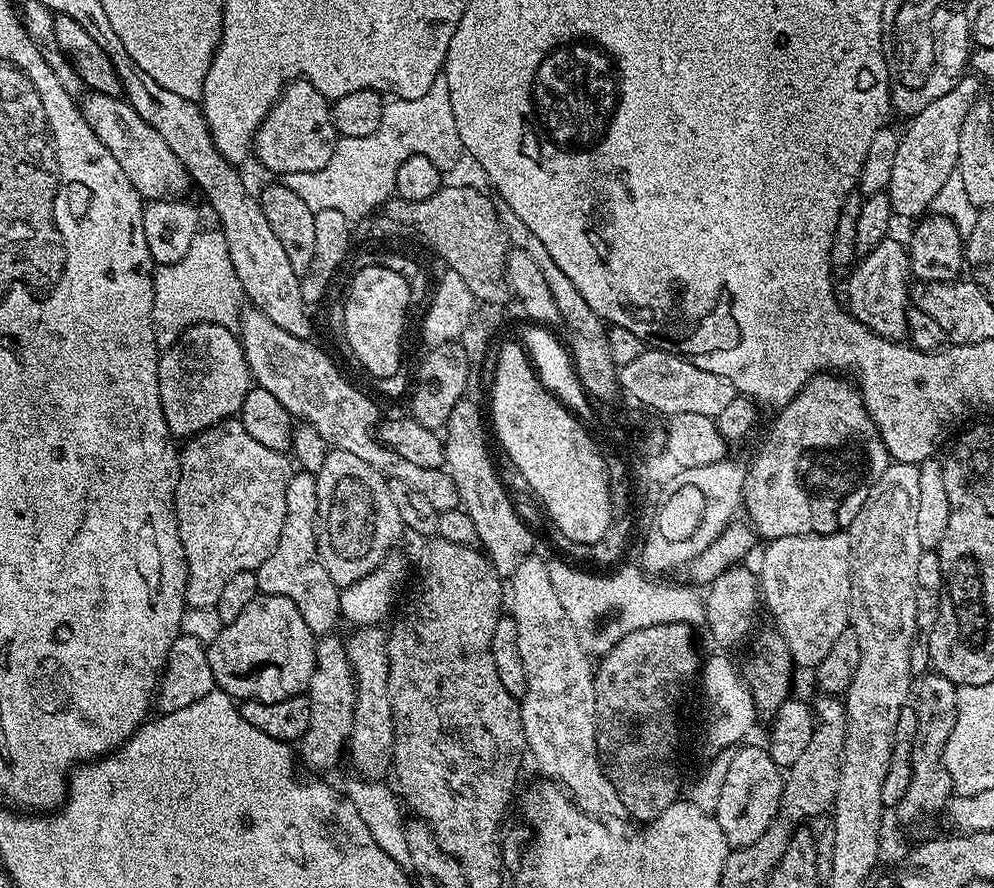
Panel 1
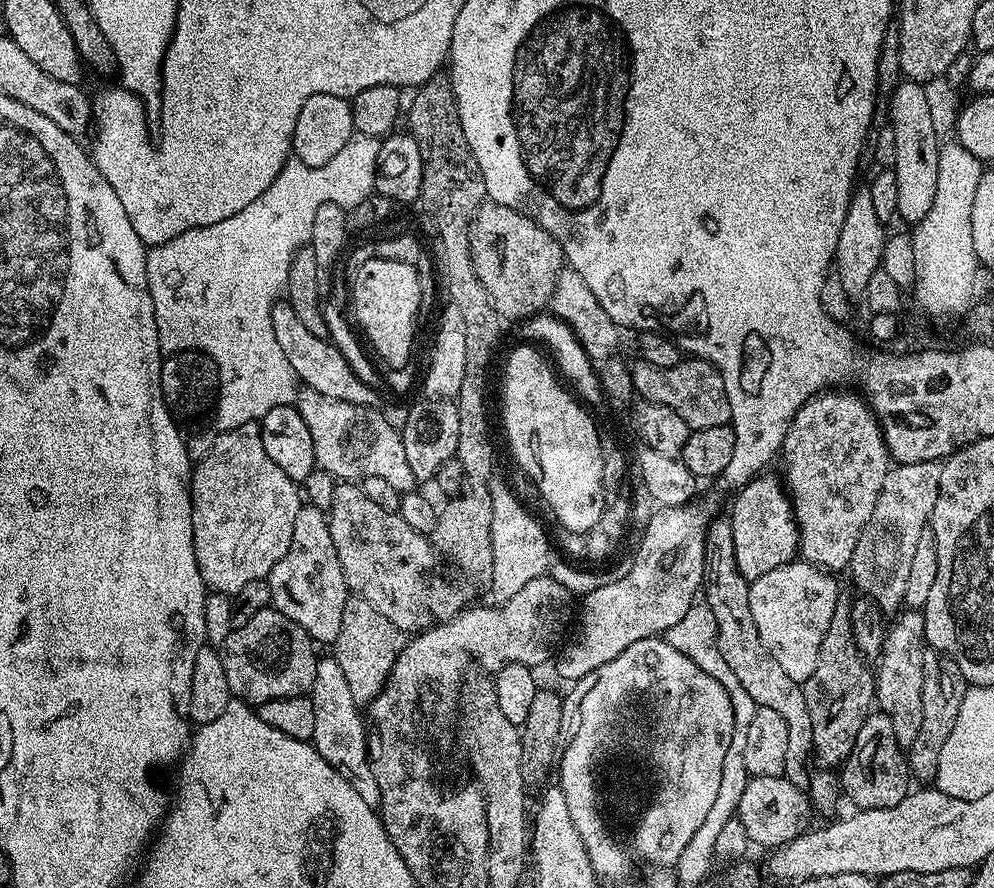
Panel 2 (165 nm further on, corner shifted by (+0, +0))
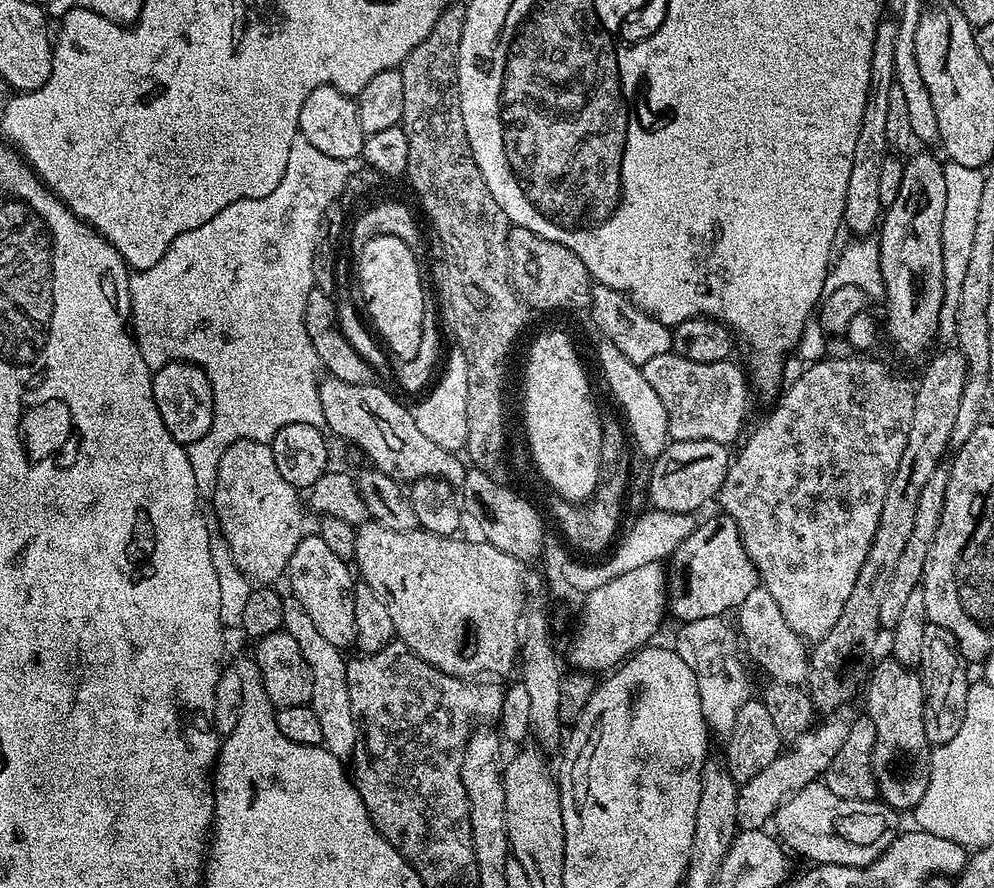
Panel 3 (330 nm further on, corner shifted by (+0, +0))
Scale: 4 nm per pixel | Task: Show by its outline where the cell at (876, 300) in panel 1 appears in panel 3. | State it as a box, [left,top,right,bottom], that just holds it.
[842,18,898,238]

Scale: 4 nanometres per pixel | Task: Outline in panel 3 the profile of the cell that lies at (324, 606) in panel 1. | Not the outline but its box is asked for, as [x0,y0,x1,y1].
[286,534,357,650]

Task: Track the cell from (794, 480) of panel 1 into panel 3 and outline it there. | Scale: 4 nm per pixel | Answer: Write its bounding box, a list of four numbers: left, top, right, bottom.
[666,515,760,620]

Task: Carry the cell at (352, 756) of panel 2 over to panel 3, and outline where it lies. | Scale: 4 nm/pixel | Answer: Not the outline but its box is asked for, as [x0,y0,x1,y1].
[283,594,358,758]

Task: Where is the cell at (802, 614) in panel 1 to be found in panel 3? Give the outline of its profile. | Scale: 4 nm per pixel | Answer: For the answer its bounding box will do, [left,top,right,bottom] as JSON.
[738,586,809,685]

